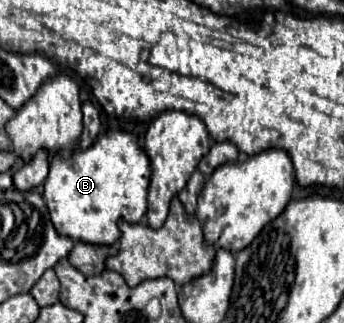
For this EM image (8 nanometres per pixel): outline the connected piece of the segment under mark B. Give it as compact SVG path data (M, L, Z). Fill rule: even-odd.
M109 129L101 133L91 147L55 153L49 165L49 175L45 179L43 199L47 203L51 221L61 235L71 237L73 241L83 239L85 243L111 245L121 237L117 221L123 217L129 223L139 223L147 213L147 189L151 179L151 161L147 153L139 147L135 133L125 133L121 129Z

